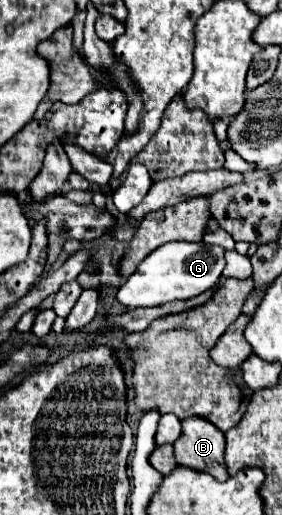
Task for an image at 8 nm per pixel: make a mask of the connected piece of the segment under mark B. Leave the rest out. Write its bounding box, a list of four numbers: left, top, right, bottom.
[174,417,226,481]

